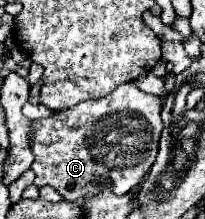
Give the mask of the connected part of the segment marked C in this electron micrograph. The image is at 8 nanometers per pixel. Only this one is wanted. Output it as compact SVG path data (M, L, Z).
M128 82L124 86L118 86L108 98L100 100L86 100L70 110L56 112L50 118L44 118L34 124L32 134L32 152L36 156L32 170L36 174L34 184L36 186L52 186L56 188L66 200L80 200L86 194L96 194L98 190L92 186L100 176L106 176L114 182L112 190L122 196L130 190L134 190L144 174L150 170L156 152L158 152L158 140L162 132L162 120L160 120L160 98L146 94L136 88L134 82Z

